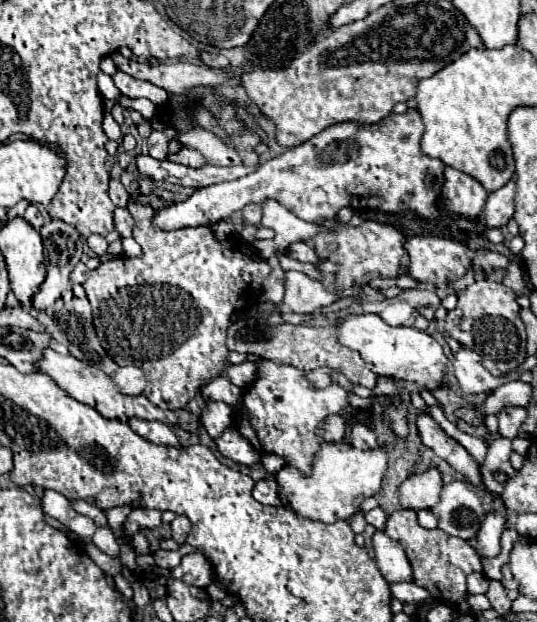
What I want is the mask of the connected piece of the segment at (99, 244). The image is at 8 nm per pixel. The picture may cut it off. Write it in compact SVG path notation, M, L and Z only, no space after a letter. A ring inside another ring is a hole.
M94 234L94 236L88 236L88 238L86 238L86 242L88 242L90 250L92 250L92 252L96 252L98 256L106 254L108 242L106 242L106 238L104 238L104 236L98 236L98 234Z

